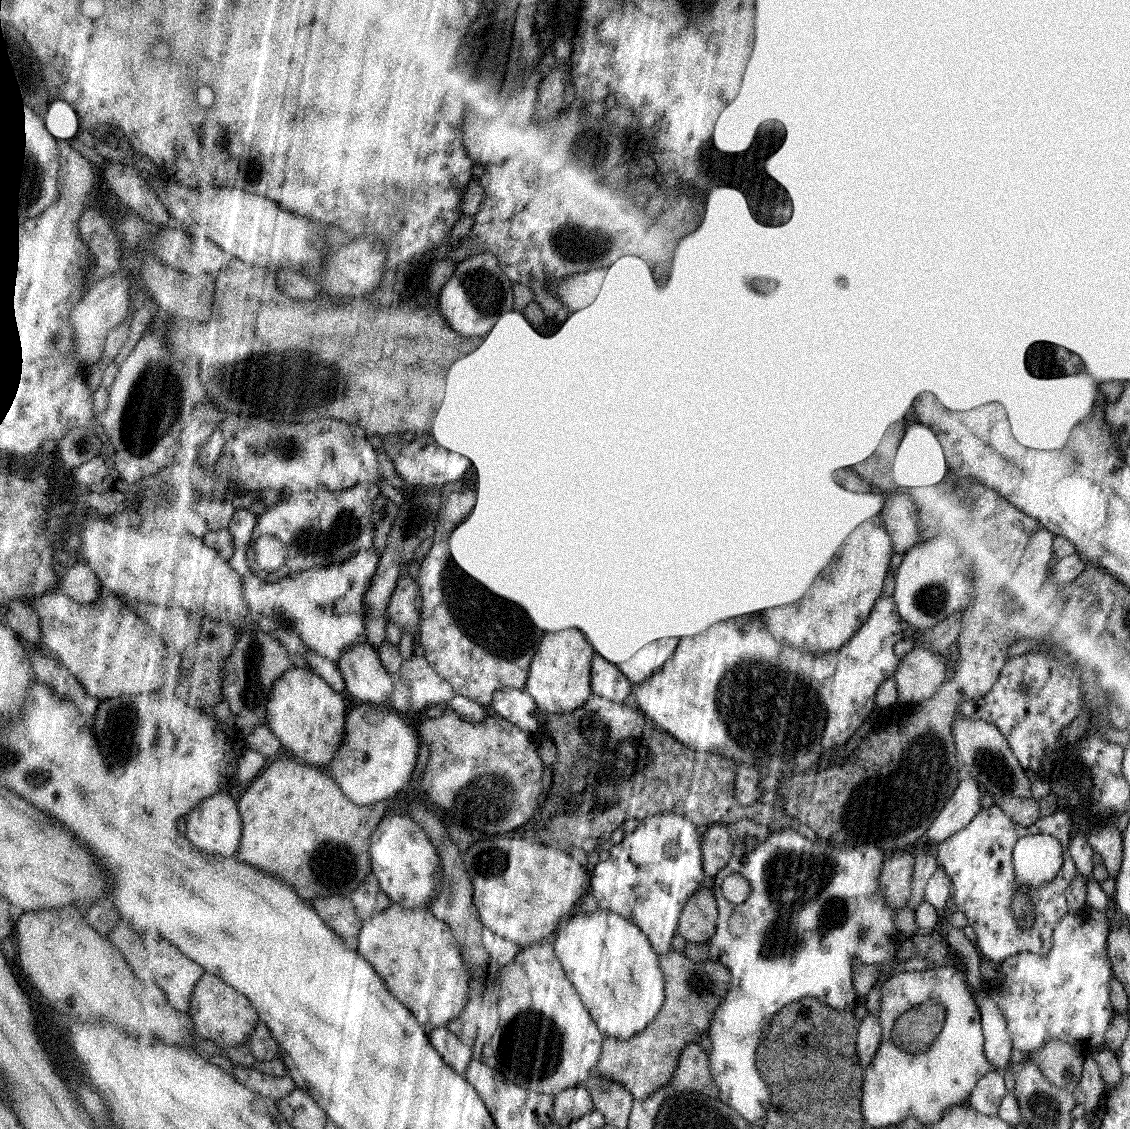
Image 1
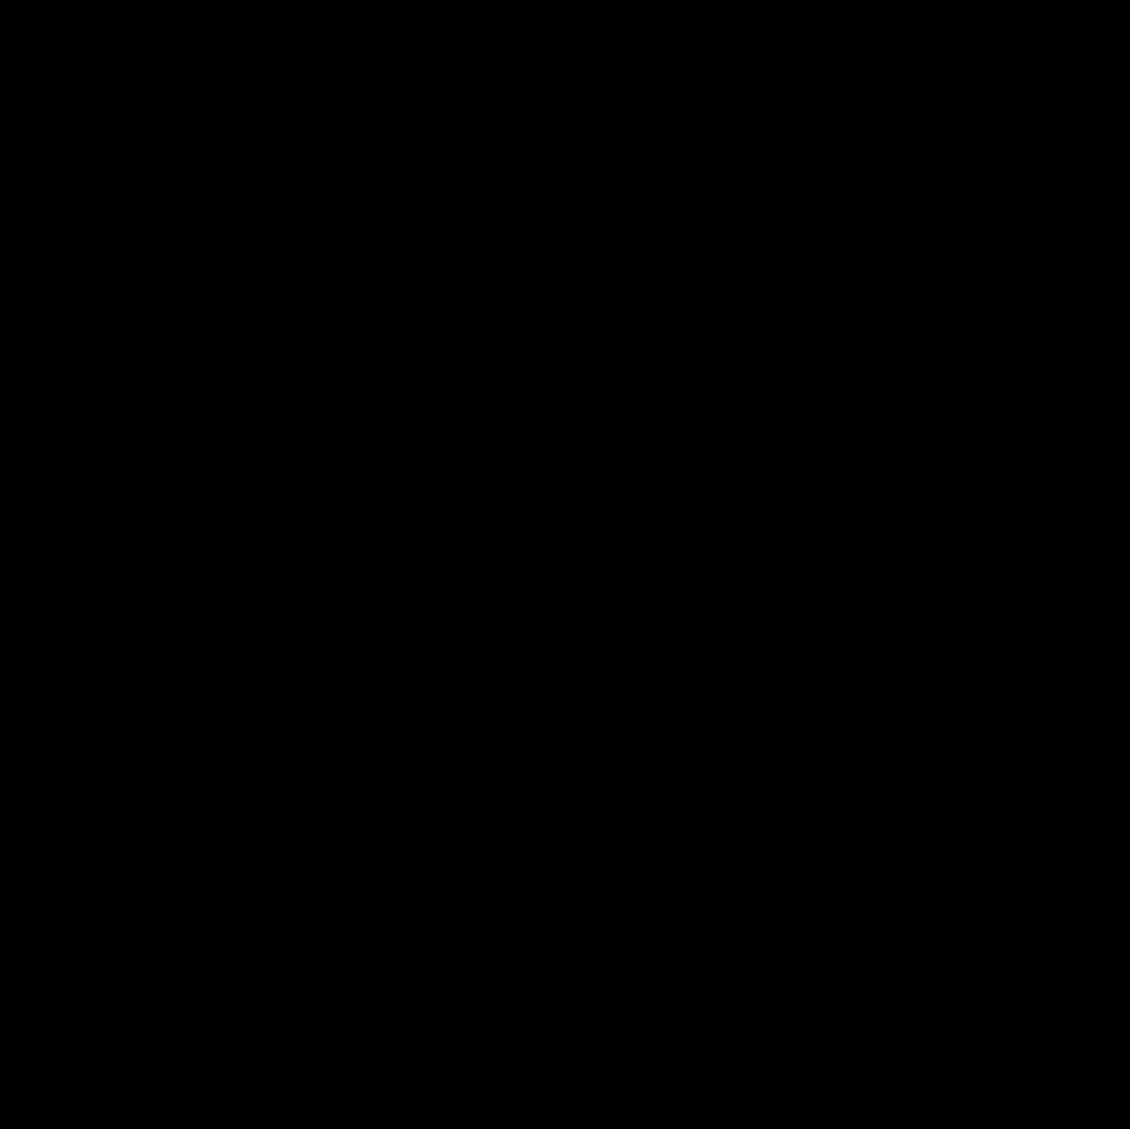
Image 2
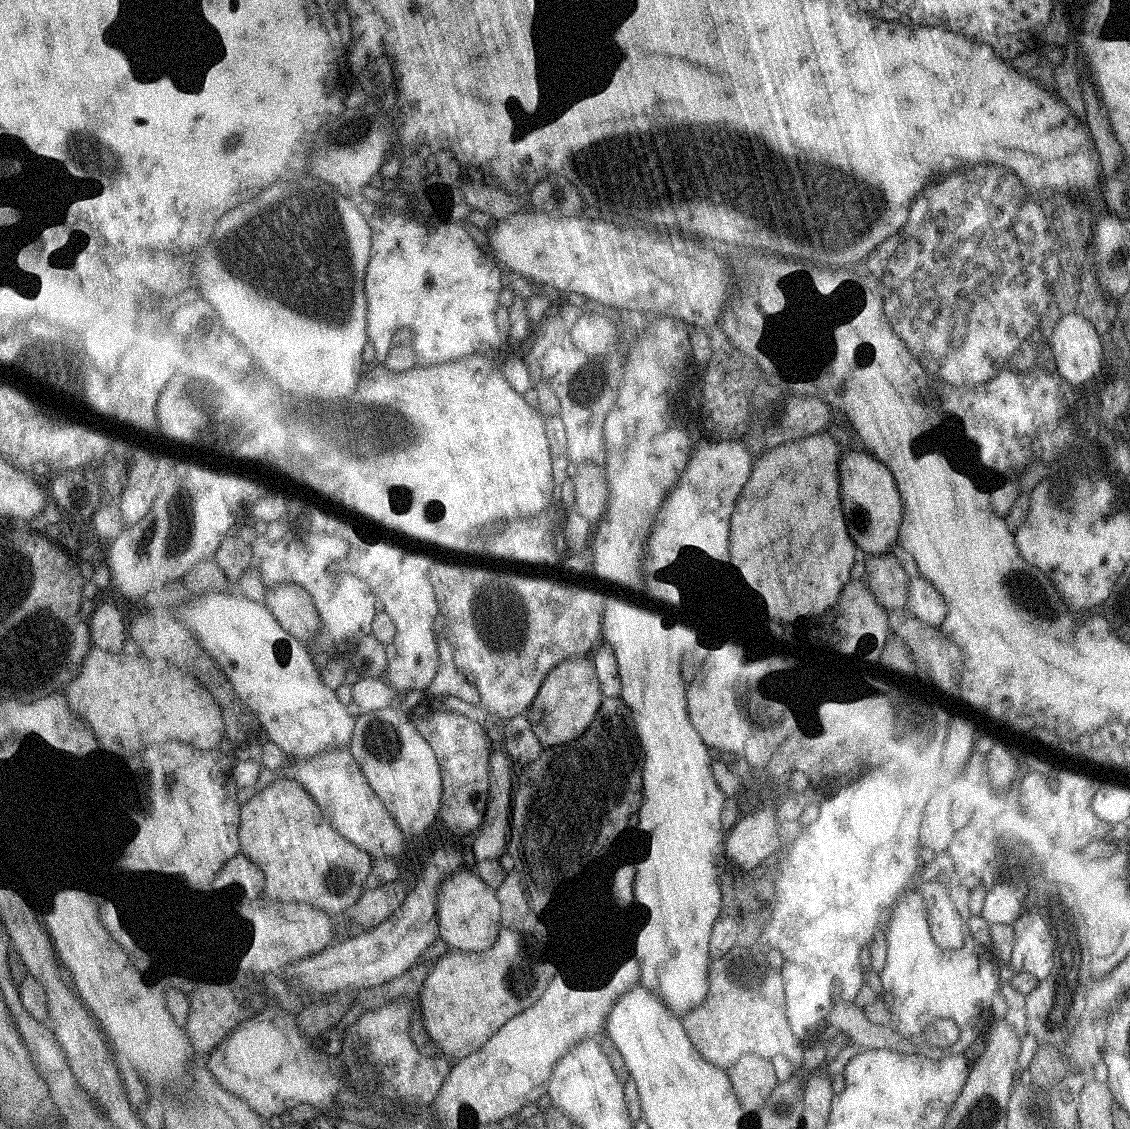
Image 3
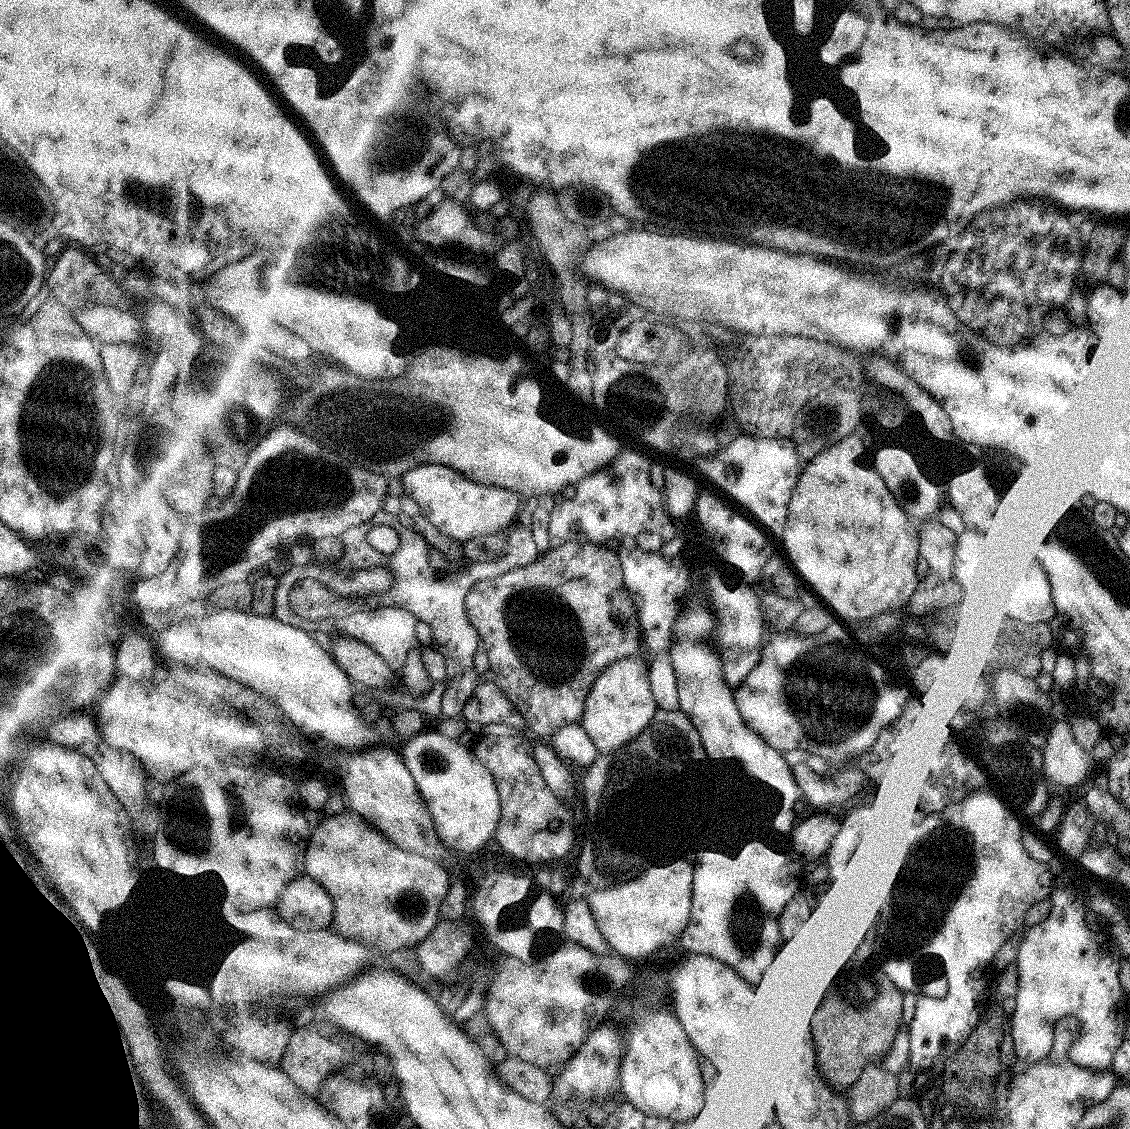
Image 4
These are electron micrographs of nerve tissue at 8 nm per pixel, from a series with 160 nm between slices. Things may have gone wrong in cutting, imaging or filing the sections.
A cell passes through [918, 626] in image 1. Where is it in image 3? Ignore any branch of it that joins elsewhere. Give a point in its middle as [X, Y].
[923, 600]

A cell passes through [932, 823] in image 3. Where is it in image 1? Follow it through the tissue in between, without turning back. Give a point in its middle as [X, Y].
[897, 880]

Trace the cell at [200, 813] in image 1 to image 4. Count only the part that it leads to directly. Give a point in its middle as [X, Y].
[307, 906]

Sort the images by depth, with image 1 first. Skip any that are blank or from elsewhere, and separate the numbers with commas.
1, 4, 3

